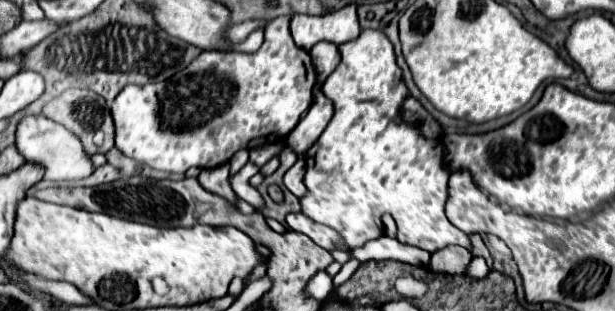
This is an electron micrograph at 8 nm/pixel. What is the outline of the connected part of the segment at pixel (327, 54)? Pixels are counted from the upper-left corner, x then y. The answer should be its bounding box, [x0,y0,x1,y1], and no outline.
[309,42,339,82]

